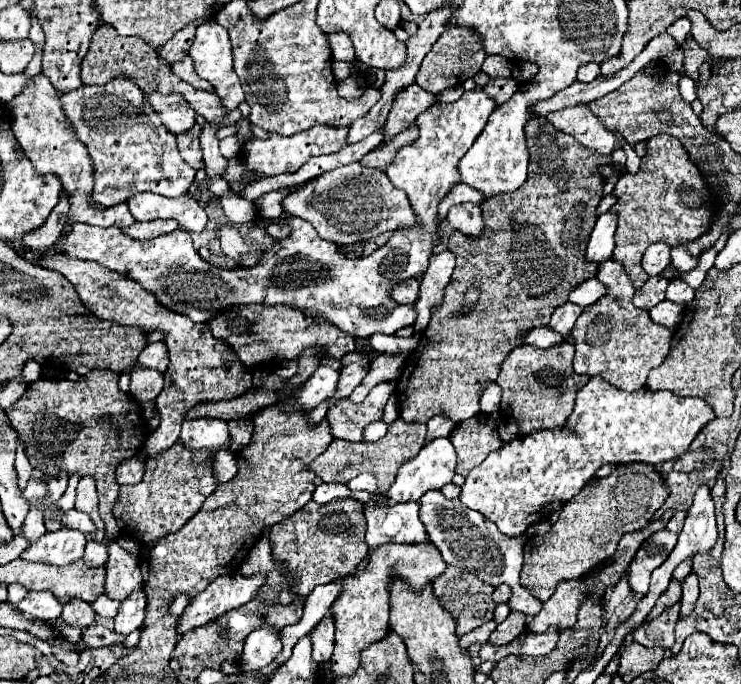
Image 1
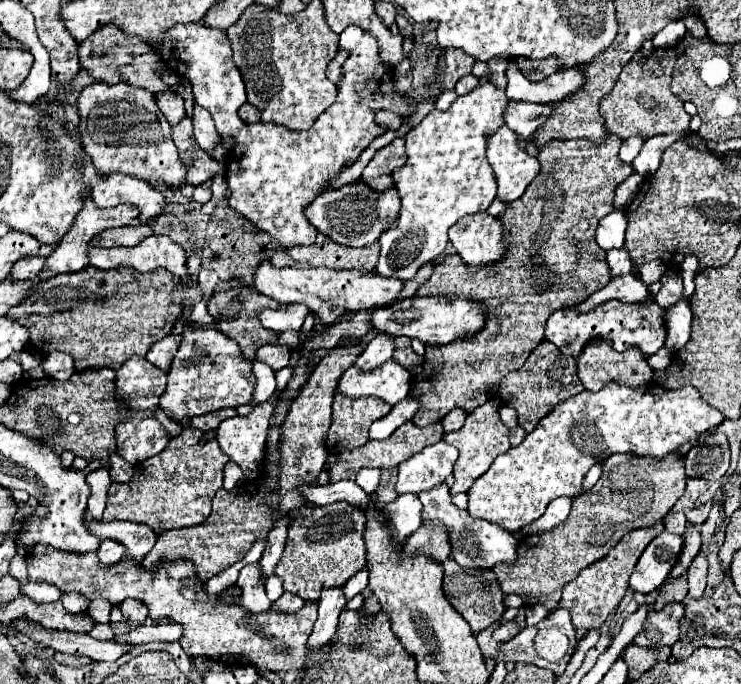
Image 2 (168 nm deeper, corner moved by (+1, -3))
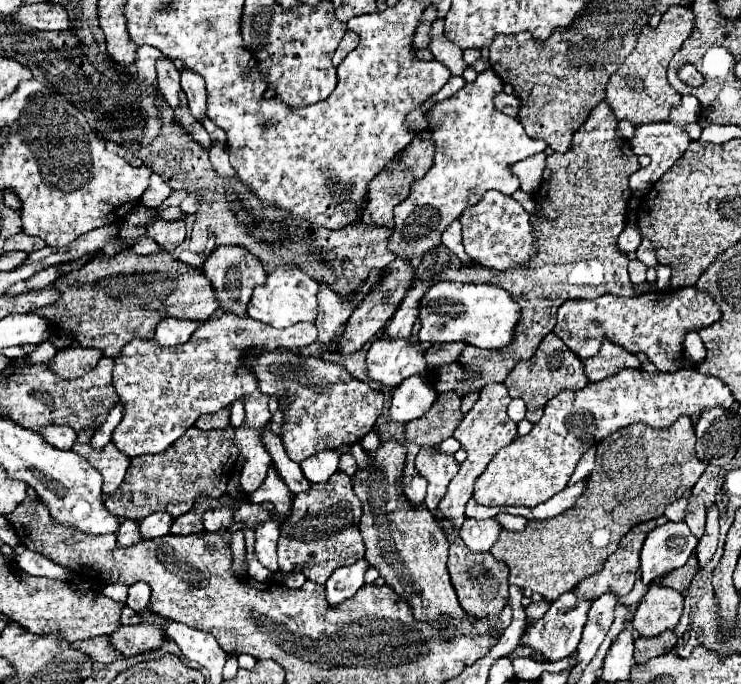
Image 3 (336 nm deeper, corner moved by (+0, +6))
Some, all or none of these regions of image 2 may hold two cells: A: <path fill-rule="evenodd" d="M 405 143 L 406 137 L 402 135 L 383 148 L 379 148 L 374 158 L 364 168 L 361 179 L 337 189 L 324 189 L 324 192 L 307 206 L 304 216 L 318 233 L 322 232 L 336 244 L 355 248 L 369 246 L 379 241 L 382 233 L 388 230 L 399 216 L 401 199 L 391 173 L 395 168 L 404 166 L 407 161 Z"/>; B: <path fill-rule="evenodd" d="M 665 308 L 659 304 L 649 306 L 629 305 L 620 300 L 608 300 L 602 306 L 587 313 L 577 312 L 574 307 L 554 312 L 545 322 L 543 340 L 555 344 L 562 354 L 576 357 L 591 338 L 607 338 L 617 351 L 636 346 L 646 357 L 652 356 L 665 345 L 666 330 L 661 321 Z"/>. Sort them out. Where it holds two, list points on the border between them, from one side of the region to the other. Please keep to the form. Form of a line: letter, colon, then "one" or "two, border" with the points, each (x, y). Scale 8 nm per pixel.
A: two, border (361, 179), (379, 190), (388, 186), (394, 187)
B: one

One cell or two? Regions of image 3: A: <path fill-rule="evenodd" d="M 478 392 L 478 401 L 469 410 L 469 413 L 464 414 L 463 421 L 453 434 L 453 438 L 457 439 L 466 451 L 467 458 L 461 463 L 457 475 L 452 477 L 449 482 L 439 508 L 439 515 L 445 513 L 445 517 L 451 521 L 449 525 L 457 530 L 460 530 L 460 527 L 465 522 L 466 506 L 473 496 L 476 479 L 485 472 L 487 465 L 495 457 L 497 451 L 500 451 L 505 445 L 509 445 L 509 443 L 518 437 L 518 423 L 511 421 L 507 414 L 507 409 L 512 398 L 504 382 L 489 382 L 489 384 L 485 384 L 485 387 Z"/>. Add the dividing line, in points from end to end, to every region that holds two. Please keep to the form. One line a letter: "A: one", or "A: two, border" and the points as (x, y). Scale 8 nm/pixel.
A: one

